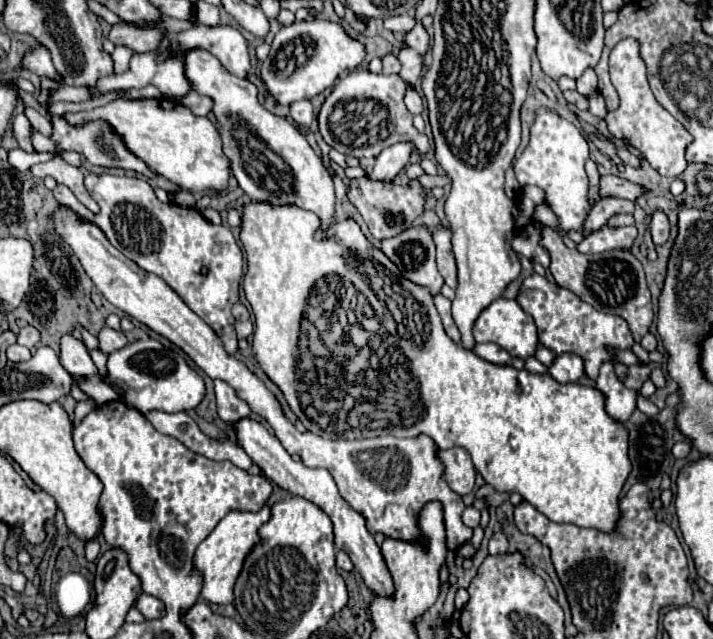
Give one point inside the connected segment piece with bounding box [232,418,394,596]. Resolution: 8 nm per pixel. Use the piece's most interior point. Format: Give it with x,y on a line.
350,534

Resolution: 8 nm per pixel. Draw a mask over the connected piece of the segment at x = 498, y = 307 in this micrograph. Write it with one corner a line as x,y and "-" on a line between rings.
498,298
494,300
488,308
482,310
482,314
476,318
474,328
472,328
474,340
476,342
492,342
502,346
504,350
508,350
510,354
526,360
528,356
534,356
536,346
538,346
538,336
536,336
536,324
532,320
530,314
526,314
516,300
508,300
508,298

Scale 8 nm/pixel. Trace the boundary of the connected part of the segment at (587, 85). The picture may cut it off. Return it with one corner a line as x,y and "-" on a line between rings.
590,68
590,70
586,70
586,72
576,80
576,84
578,84
578,92
580,92
580,94
584,94
584,96
590,96
590,94
594,94
594,92
598,90
596,74
594,74
594,70
592,70
592,68

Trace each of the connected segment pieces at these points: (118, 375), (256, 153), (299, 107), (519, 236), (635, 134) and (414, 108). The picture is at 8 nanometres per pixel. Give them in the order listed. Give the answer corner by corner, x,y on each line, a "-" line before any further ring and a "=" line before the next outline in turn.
136,340
112,354
108,354
106,362
108,374
102,378
106,384
122,388
122,400
146,414
148,410
162,412
184,412
192,410
204,398
204,380
202,376
188,366
188,362
176,354
174,350
164,348
158,340
=
186,50
184,52
184,74
186,74
186,80
190,82
192,92
200,96
208,96
214,102
212,114
220,130
224,154
226,158
230,158
232,176
238,180
240,188
250,196
250,200
254,202
268,200
274,204
296,204
304,210
318,214
322,220
322,230
318,232
318,238
322,238
324,230
334,222
334,182
322,158
316,156
316,152
312,150
308,140
298,132
298,128
290,120
266,110
258,100
256,84
252,84
248,78
238,78
230,74
218,62
218,58
214,58
208,50
=
302,100
302,102
290,104
290,116
292,116
292,120
294,120
296,124
300,124
300,126
310,126
310,122
312,122
312,118
314,118
310,100
=
532,222
532,224
520,228
520,230
514,234
514,238
512,238
512,248
514,248
518,254
526,256
526,258
532,258
532,256
534,256
536,262
540,262
544,268
548,268
550,258
548,258
546,250
544,250
542,246
538,246
538,238
540,238
540,224
=
624,38
610,52
610,80
620,96
620,106
604,118
610,134
636,148
662,176
676,178
682,174
688,164
686,146
690,146
690,132
654,98
646,80
646,64
640,56
640,42
636,38
=
406,86
406,96
404,96
404,102
406,102
406,108
412,112
412,114
420,114
424,104
422,104
422,98
418,94
416,88
412,86

